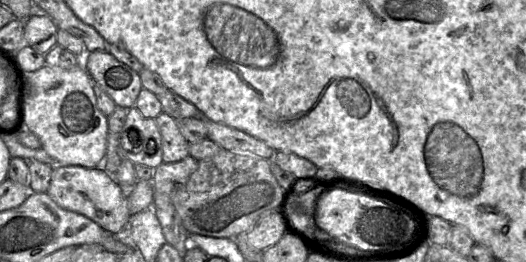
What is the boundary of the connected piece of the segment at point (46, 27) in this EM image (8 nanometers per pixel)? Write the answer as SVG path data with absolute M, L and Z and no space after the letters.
M30 16L24 20L23 44L40 54L47 54L57 45L58 28L48 16Z

